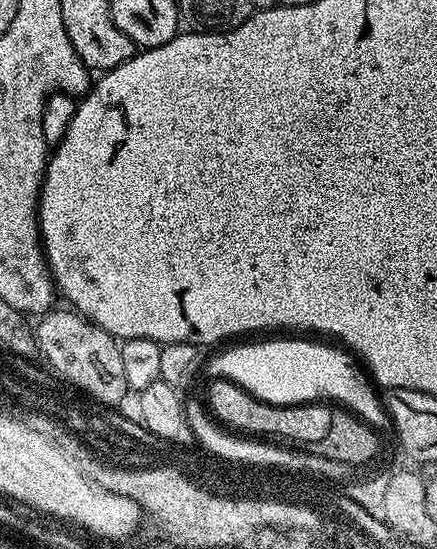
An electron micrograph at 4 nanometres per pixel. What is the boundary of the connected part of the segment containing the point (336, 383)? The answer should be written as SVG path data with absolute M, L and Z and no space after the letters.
M270 340L268 342L254 342L236 346L224 351L214 357L209 366L207 363L206 372L212 375L213 379L224 379L243 387L249 394L272 405L301 405L311 402L328 401L343 405L357 417L364 419L373 428L387 427L390 419L379 393L376 394L375 385L369 380L363 367L341 347L334 348L324 344L316 344L306 340Z

